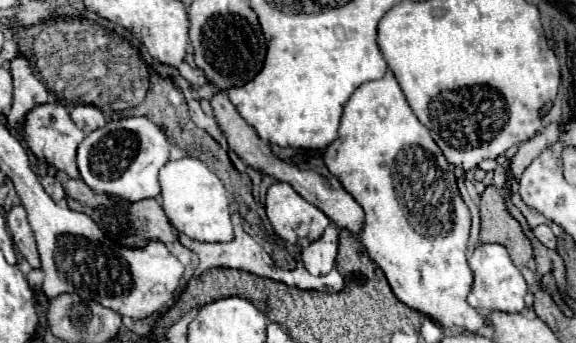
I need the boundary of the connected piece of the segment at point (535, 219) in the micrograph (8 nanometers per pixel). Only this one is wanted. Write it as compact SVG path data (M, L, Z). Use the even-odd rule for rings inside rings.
M512 189L512 195L510 195L510 201L522 211L522 215L526 217L526 221L528 221L528 225L530 227L536 227L536 225L540 225L540 223L548 223L548 219L544 217L544 215L540 215L538 211L534 211L532 207L528 207L522 199L520 199L520 195L518 195L518 191L514 191Z

